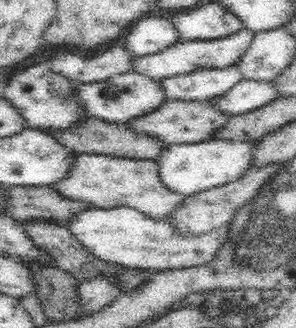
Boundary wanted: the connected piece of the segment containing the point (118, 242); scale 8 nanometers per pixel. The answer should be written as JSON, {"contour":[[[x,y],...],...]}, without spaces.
{"contour":[[[117,207],[112,209],[91,208],[83,213],[77,214],[71,220],[69,231],[89,250],[95,257],[103,261],[112,261],[125,268],[139,269],[150,272],[161,272],[167,269],[193,269],[211,263],[217,255],[217,250],[228,242],[229,232],[232,228],[232,221],[225,225],[207,231],[207,233],[183,233],[176,229],[176,225],[168,219],[155,220],[131,207]]]}

